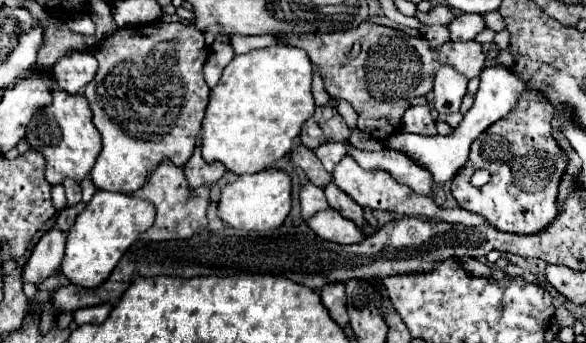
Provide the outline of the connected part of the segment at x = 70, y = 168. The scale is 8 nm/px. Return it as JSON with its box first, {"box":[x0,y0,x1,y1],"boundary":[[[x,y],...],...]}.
{"box":[26,90,102,184],"boundary":[[[52,90],[52,102],[44,106],[34,120],[26,126],[26,140],[28,144],[38,150],[46,158],[46,180],[50,184],[62,184],[62,178],[74,178],[82,182],[82,178],[92,170],[102,140],[100,134],[94,130],[90,108],[84,94],[66,94],[64,90]]]}

